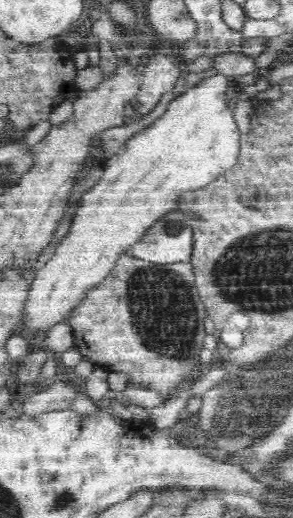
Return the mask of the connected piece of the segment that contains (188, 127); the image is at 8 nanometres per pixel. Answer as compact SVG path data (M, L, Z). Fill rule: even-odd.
M216 74L204 79L200 84L171 98L166 112L150 127L138 131L128 138L124 148L108 158L102 176L83 194L78 202L68 234L58 242L56 248L34 273L30 292L23 306L22 330L36 332L36 342L30 348L40 348L45 345L46 334L55 325L64 321L82 301L90 290L101 285L115 268L121 253L136 244L148 230L166 212L177 210L176 198L186 190L196 190L210 184L222 170L234 166L240 148L240 131L233 117L233 105L224 94L228 88L226 76Z

